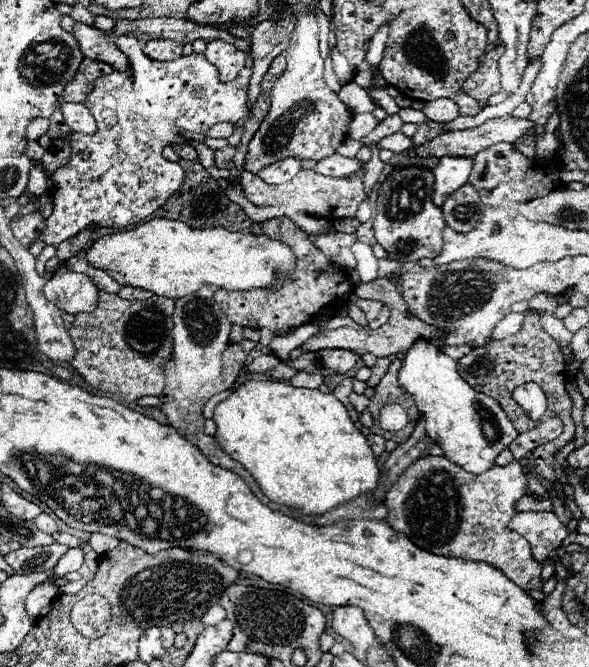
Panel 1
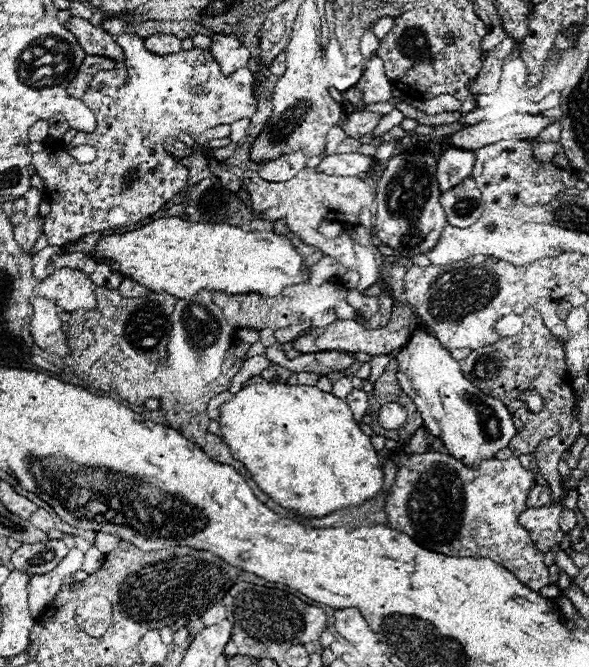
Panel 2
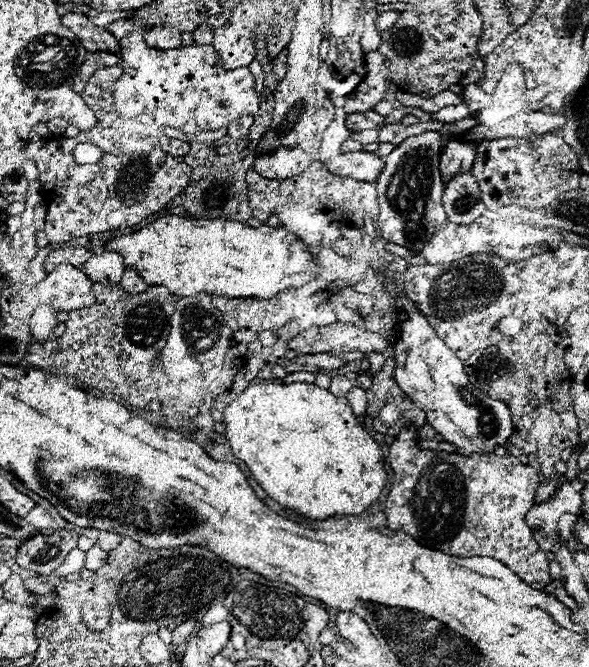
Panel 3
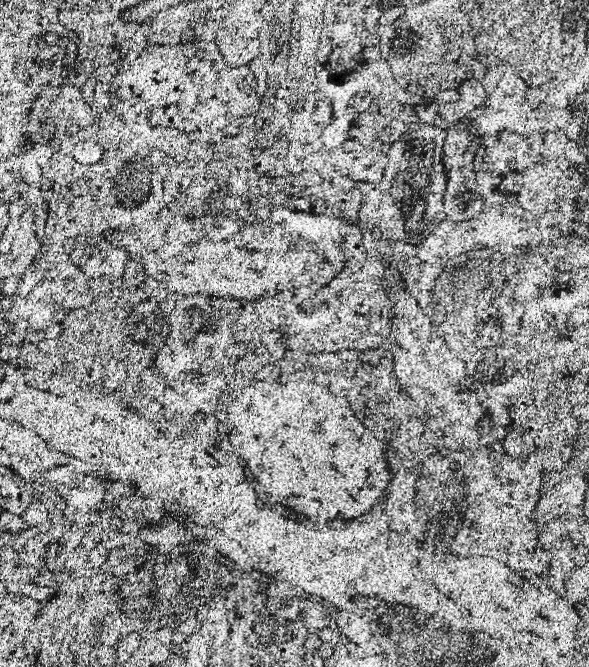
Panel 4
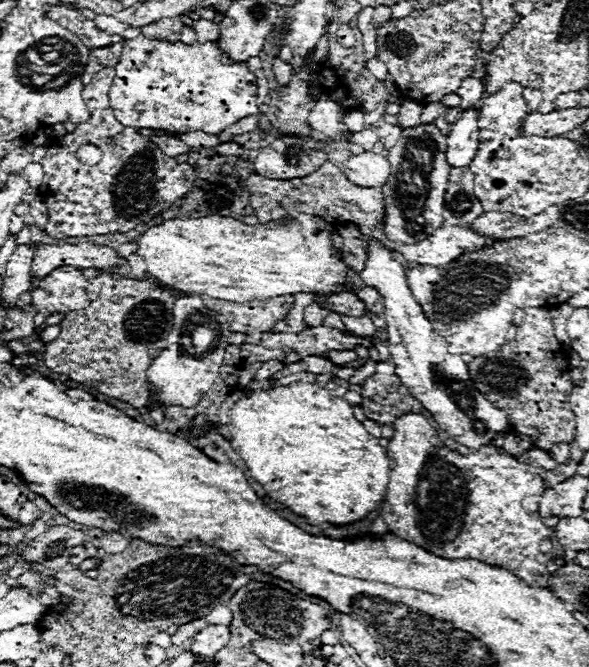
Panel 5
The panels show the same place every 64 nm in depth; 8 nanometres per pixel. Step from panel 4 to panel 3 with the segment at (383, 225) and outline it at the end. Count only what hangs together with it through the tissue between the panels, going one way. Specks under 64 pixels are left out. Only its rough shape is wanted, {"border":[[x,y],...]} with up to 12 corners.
{"border":[[440,136],[404,140],[376,178],[378,234],[420,252],[446,222]]}

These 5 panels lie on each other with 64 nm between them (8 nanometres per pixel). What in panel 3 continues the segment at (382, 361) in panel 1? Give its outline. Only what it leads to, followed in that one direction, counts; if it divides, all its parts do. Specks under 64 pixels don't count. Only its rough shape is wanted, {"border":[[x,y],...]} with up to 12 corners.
{"border":[[391,347],[382,354],[368,354],[370,374],[374,376],[384,360],[393,356]]}

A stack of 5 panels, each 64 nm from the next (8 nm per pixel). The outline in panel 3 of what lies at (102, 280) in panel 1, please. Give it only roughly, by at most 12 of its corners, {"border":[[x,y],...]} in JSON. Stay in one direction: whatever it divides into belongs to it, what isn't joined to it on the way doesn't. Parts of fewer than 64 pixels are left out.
{"border":[[114,252],[88,258],[82,266],[90,282],[118,286],[124,274]]}

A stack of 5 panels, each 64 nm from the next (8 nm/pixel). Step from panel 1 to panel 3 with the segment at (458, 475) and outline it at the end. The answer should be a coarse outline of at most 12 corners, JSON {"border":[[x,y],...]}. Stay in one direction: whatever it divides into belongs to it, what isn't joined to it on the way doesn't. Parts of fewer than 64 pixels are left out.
{"border":[[388,448],[390,530],[552,582],[524,524],[540,476],[516,456]]}

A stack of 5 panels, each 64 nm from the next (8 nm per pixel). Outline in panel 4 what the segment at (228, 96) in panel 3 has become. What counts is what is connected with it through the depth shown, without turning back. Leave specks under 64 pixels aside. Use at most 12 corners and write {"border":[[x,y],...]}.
{"border":[[214,42],[118,44],[112,110],[148,136],[258,112]]}

